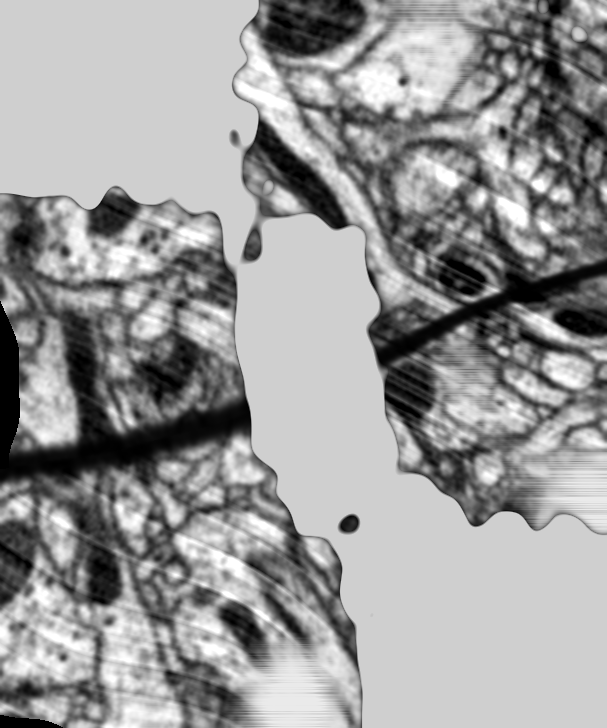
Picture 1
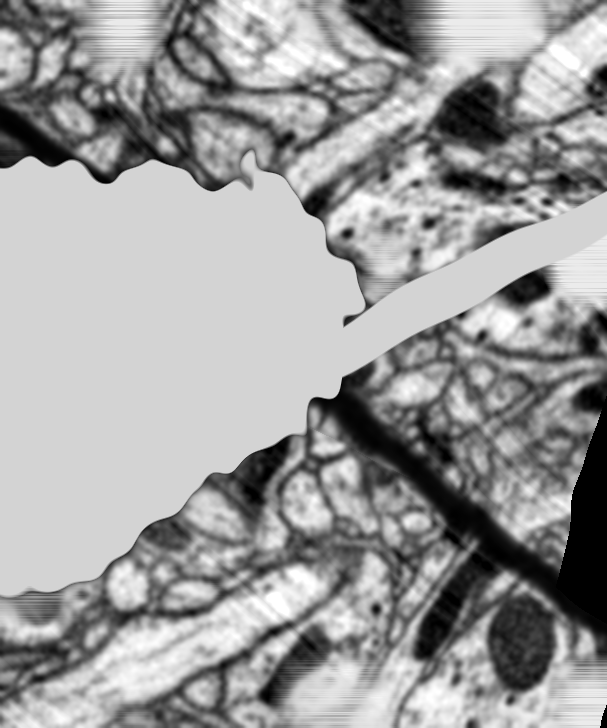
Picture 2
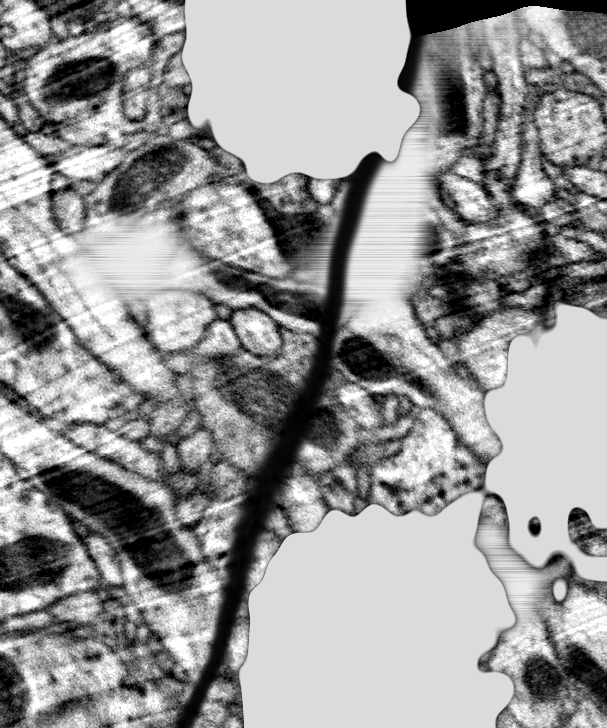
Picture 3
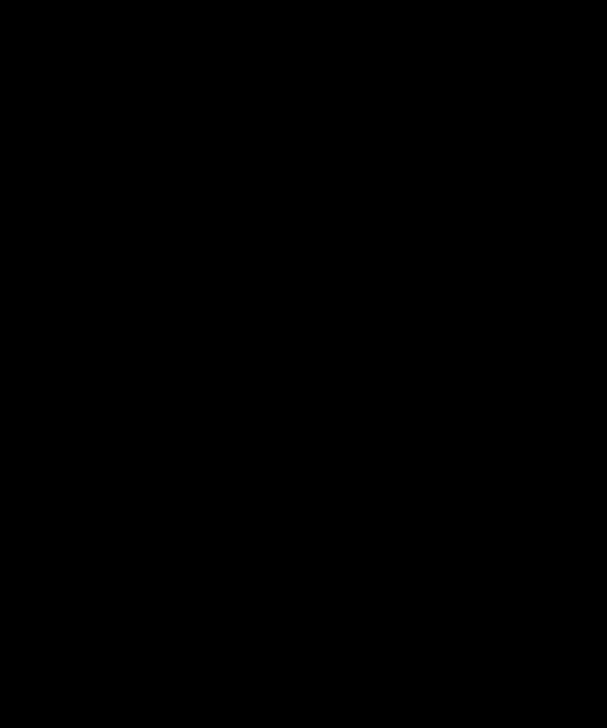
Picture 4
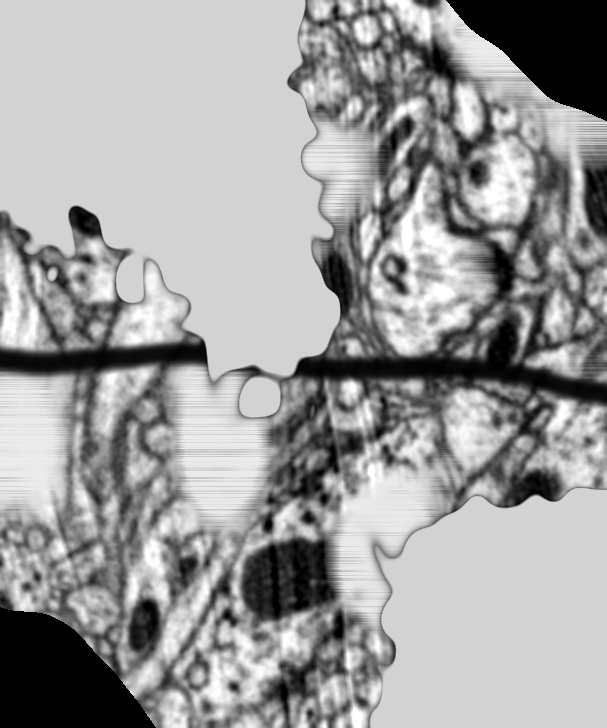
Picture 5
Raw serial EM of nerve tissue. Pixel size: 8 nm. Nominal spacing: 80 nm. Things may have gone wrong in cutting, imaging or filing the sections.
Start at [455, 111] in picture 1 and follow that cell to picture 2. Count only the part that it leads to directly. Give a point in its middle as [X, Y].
[191, 59]

